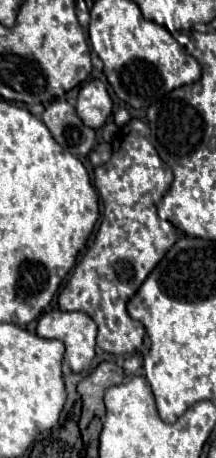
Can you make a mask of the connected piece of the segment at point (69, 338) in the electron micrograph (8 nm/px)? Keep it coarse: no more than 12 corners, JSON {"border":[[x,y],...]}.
{"border":[[49,310],[37,334],[65,344],[73,372],[95,358],[97,324],[83,312]]}

